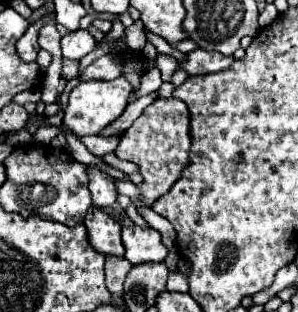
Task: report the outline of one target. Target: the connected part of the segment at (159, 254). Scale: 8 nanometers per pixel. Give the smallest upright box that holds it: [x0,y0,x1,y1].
[123,226,167,266]

